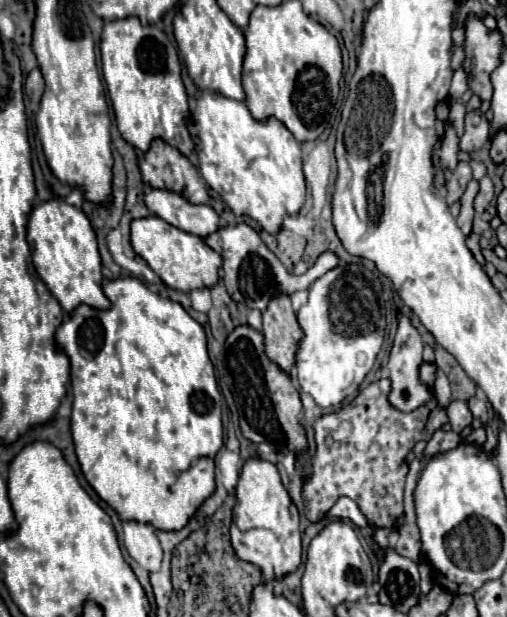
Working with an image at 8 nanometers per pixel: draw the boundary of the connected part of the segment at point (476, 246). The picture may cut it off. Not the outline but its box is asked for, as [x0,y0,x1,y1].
[466,234,484,264]

